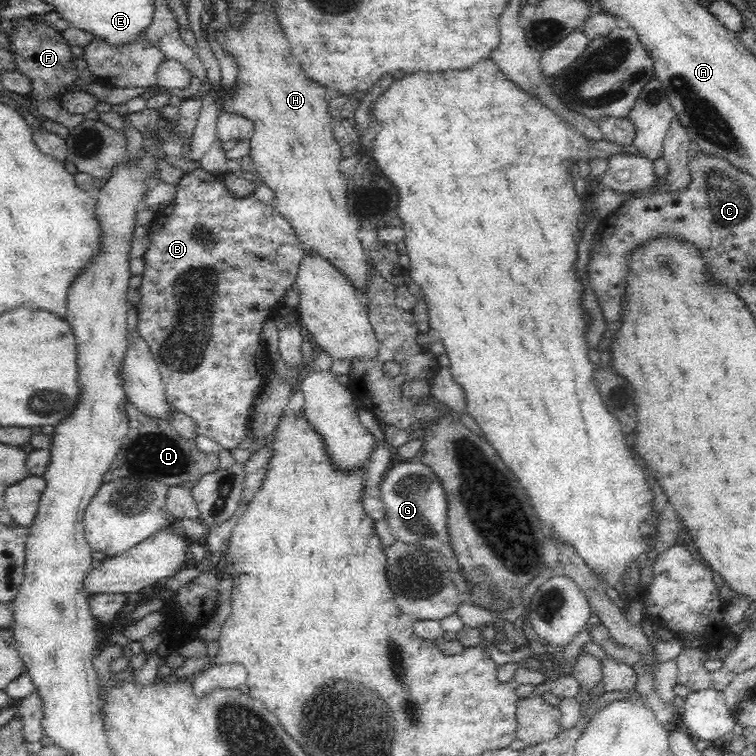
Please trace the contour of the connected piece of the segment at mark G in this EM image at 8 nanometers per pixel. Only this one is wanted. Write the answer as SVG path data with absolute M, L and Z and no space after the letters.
M420 461L396 462L385 471L383 480L378 484L376 494L386 507L384 519L397 540L408 544L419 543L430 551L439 551L450 566L451 580L458 588L460 596L463 596L469 603L475 604L472 601L472 594L477 586L474 586L473 582L465 577L464 570L461 569L453 555L448 524L446 524L448 518L446 495L442 489L441 480L437 478L433 469Z

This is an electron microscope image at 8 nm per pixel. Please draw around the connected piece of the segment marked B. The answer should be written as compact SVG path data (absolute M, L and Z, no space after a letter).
M203 169L189 172L176 185L175 197L166 205L154 212L153 220L149 225L150 245L143 254L145 260L142 283L139 287L142 296L138 306L137 332L146 341L151 350L153 359L158 364L167 401L173 408L192 418L197 426L197 434L216 440L222 448L232 450L244 442L249 429L249 416L257 396L262 392L266 377L271 371L271 357L267 346L261 339L261 332L265 322L276 318L284 307L284 295L298 278L299 264L303 259L303 250L298 241L293 226L273 207L272 204L262 202L254 193L238 198L220 181L221 174L214 174Z

